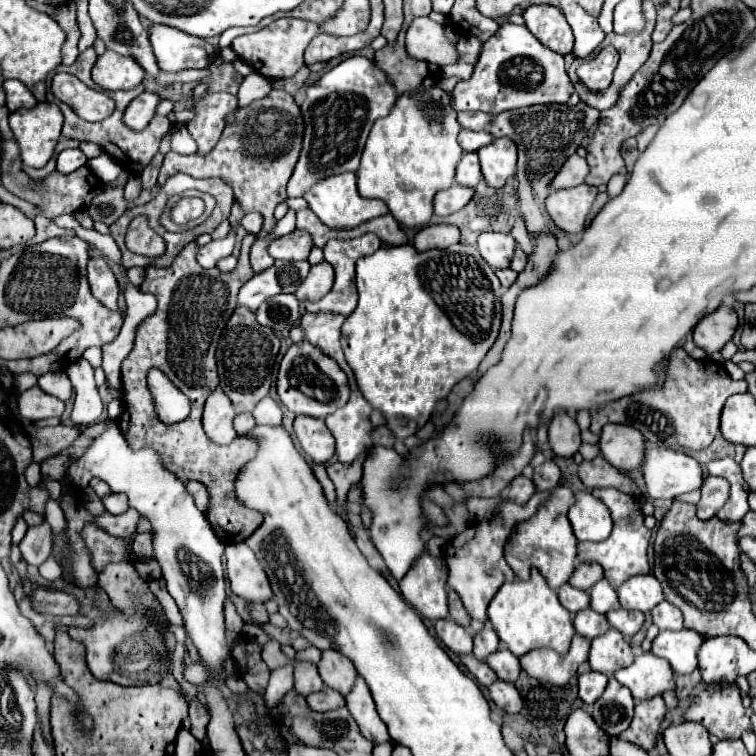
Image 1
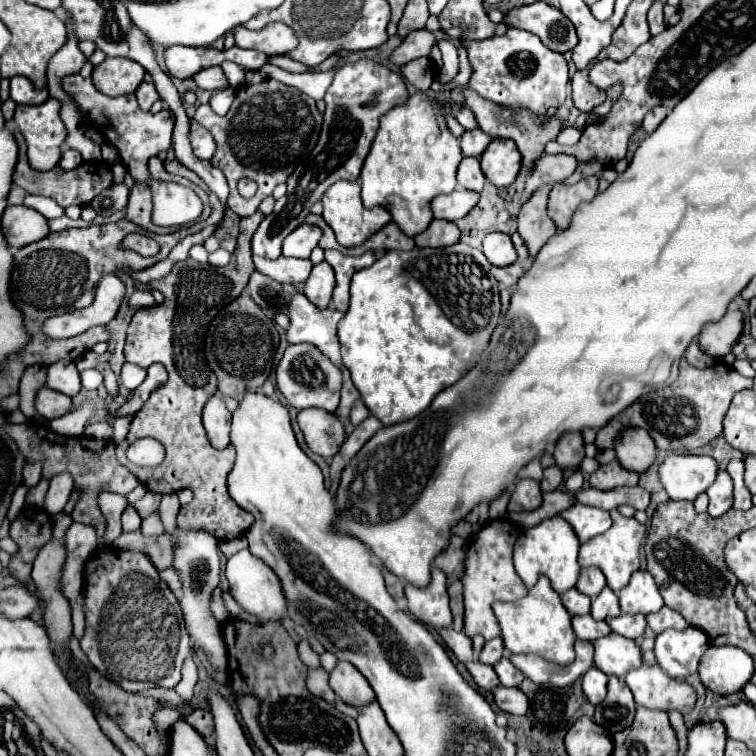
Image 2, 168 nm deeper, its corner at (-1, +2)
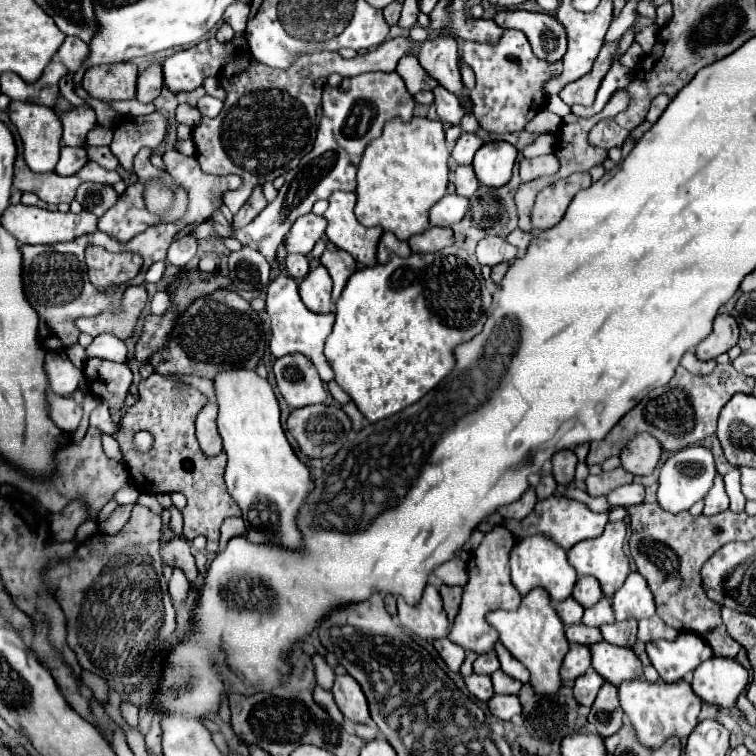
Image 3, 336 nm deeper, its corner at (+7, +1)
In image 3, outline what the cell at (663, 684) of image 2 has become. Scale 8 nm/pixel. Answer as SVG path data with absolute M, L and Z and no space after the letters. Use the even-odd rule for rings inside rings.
M642 677L630 679L620 683L618 695L626 721L636 729L642 745L646 747L660 747L670 735L678 735L678 737L690 735L692 729L698 725L698 713L702 701L692 691L690 683L686 683L684 679L678 683L664 683L664 681L650 683Z

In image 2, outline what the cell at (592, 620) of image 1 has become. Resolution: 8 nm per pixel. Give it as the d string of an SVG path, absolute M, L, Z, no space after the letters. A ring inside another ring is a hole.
M586 614L586 616L574 616L572 618L572 628L574 628L574 634L580 640L588 640L588 642L594 642L594 640L598 640L602 636L608 636L612 632L606 622L594 620L590 614Z

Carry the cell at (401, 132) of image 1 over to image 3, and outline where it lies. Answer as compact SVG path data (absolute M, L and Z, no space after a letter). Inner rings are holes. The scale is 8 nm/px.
M418 115L408 123L390 119L382 135L366 147L358 165L358 221L366 227L380 225L384 231L392 231L400 241L426 231L430 227L430 207L440 201L448 189L448 159L450 151L440 121Z

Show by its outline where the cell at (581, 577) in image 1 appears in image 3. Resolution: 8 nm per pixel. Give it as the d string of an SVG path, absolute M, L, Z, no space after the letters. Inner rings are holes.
M578 577L572 597L582 605L582 607L590 607L594 603L598 603L602 599L602 589L598 585L598 581L594 577Z

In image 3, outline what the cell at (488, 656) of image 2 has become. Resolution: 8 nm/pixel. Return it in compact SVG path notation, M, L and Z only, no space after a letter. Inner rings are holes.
M488 651L484 655L478 655L478 659L474 661L474 673L486 673L486 675L492 675L494 671L500 669L500 661L496 657L496 651Z

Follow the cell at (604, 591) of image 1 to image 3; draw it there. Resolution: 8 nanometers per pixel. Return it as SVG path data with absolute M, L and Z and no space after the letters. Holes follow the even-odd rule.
M602 597L602 601L598 601L596 605L588 607L582 617L582 623L592 625L592 627L600 627L600 625L612 623L612 621L614 621L614 613L612 613L612 605L606 597Z

